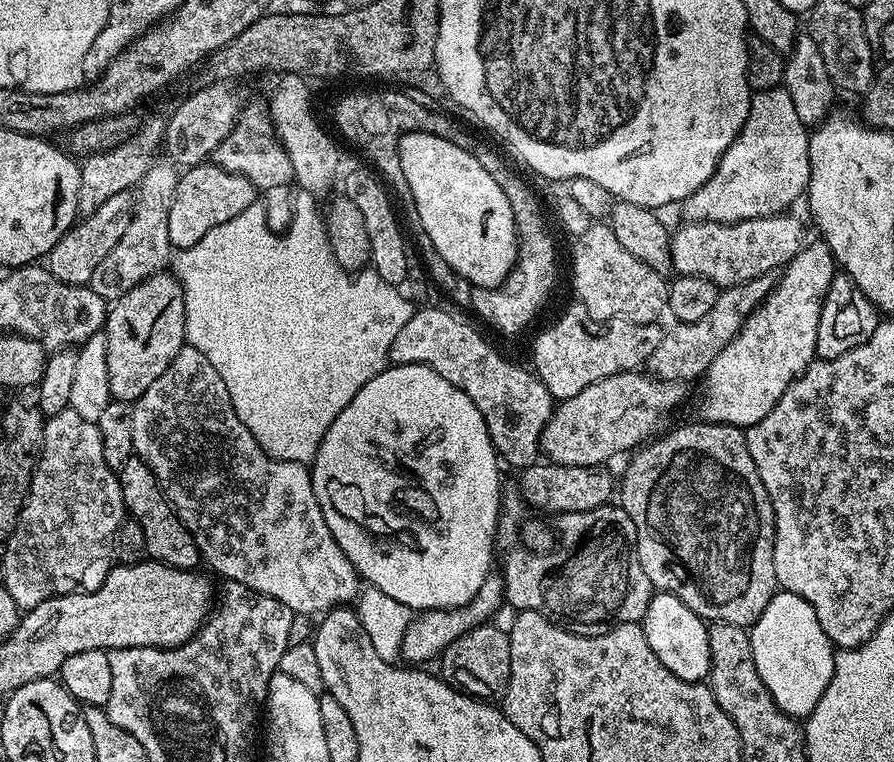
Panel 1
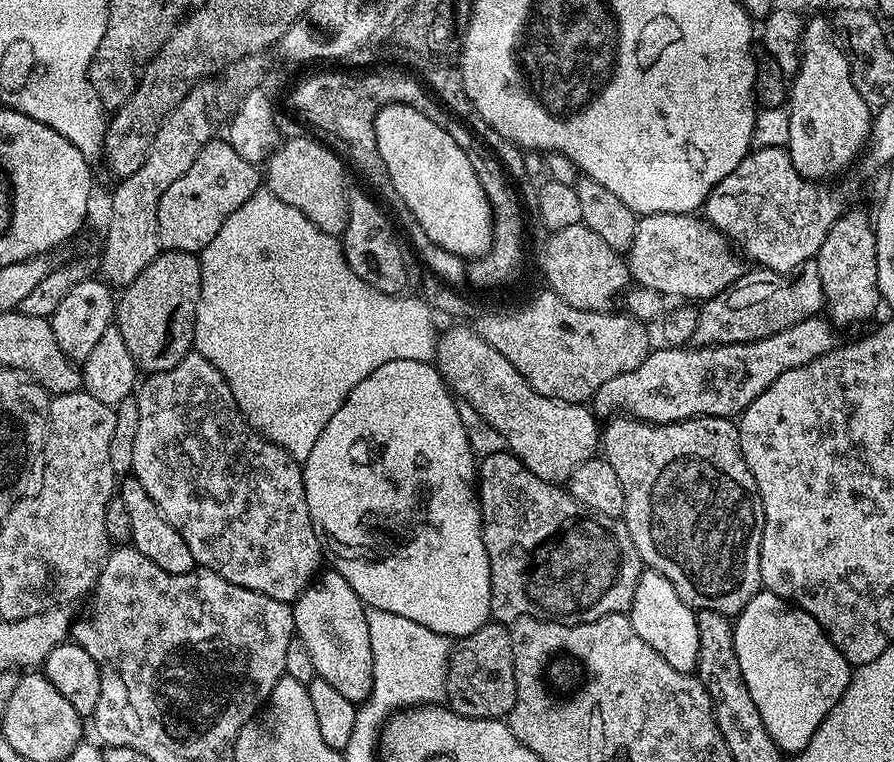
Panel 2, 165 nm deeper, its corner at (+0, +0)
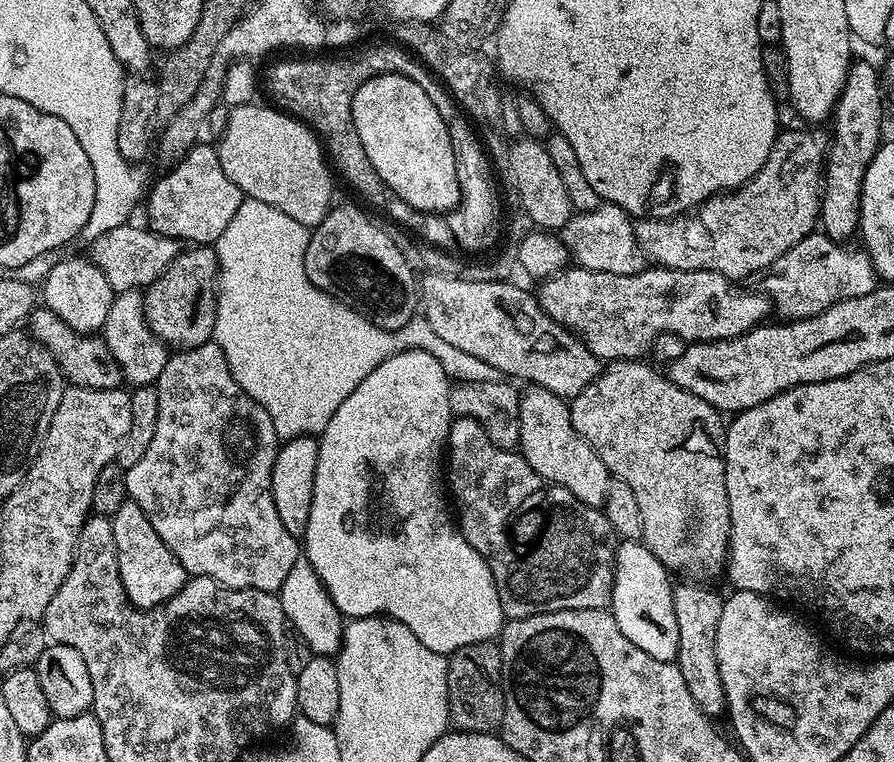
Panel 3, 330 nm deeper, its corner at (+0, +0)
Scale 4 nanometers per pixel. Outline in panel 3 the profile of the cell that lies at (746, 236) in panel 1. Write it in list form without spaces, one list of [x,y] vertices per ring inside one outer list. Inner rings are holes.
[[[602,202],[589,212],[576,212],[568,219],[566,226],[559,229],[558,235],[566,246],[569,257],[579,267],[586,270],[594,270],[602,274],[638,274],[644,271],[646,267],[644,251],[640,248],[640,243],[636,241],[633,217],[629,216],[627,212],[623,212],[617,204]]]

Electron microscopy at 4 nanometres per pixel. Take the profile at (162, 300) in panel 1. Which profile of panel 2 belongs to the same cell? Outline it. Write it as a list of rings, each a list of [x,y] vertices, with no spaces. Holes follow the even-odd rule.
[[[161,251],[119,293],[116,302],[114,327],[120,331],[126,342],[126,350],[134,358],[141,373],[151,374],[174,370],[182,358],[194,348],[194,326],[196,307],[202,290],[200,257],[195,252]]]

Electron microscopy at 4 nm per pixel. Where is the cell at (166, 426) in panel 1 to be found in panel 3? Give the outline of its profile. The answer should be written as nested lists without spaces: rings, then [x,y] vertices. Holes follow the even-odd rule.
[[[209,342],[197,348],[186,348],[169,355],[166,366],[157,378],[154,387],[158,394],[158,423],[154,426],[154,438],[150,441],[146,454],[142,454],[139,462],[134,462],[134,466],[126,469],[128,499],[138,502],[138,506],[146,510],[146,518],[150,518],[150,526],[158,530],[158,538],[162,538],[162,542],[170,546],[174,558],[178,558],[178,562],[182,562],[182,566],[192,576],[208,576],[216,584],[223,584],[226,588],[253,588],[273,594],[279,593],[282,582],[286,582],[286,574],[290,574],[294,562],[302,554],[302,548],[282,526],[274,504],[271,472],[274,470],[278,437],[270,414],[266,414],[266,410],[262,410],[262,406],[258,406],[258,402],[254,402],[254,398],[250,398],[250,394],[246,394],[246,390],[238,386],[238,382],[234,382],[230,374],[230,366],[226,366],[226,354],[222,354],[222,350],[215,342]]]

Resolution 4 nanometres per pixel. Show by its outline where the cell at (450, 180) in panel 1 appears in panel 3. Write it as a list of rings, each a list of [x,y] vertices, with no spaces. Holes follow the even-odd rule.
[[[387,72],[366,81],[356,91],[352,99],[352,117],[358,130],[358,138],[366,150],[366,158],[370,158],[370,166],[410,206],[423,212],[447,214],[460,203],[460,183],[456,173],[456,155],[452,149],[452,139],[448,133],[446,122],[430,102],[430,94],[418,86],[410,78],[400,76],[396,72]]]

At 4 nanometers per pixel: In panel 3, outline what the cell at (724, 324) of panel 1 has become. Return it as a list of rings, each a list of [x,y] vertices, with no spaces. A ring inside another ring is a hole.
[[[817,230],[808,236],[803,236],[793,248],[786,250],[786,254],[782,254],[772,263],[770,269],[772,277],[768,280],[766,292],[772,301],[775,315],[780,315],[777,317],[781,321],[791,322],[804,320],[808,316],[816,316],[838,302],[850,298],[862,298],[862,294],[870,294],[870,290],[878,287],[878,277],[876,268],[872,264],[872,257],[863,247],[848,247],[852,246],[845,246],[843,243],[831,240],[829,236],[824,235],[823,231]]]

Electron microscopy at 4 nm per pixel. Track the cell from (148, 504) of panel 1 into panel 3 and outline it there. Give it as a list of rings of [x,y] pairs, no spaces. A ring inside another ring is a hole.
[[[129,499],[118,506],[110,519],[114,530],[114,550],[118,550],[118,574],[129,602],[136,608],[147,610],[174,598],[174,594],[178,594],[178,590],[182,590],[189,580],[190,574],[182,562],[174,558],[170,546],[158,538],[158,530],[154,530],[154,526],[150,526],[150,518],[146,518],[146,510]]]

